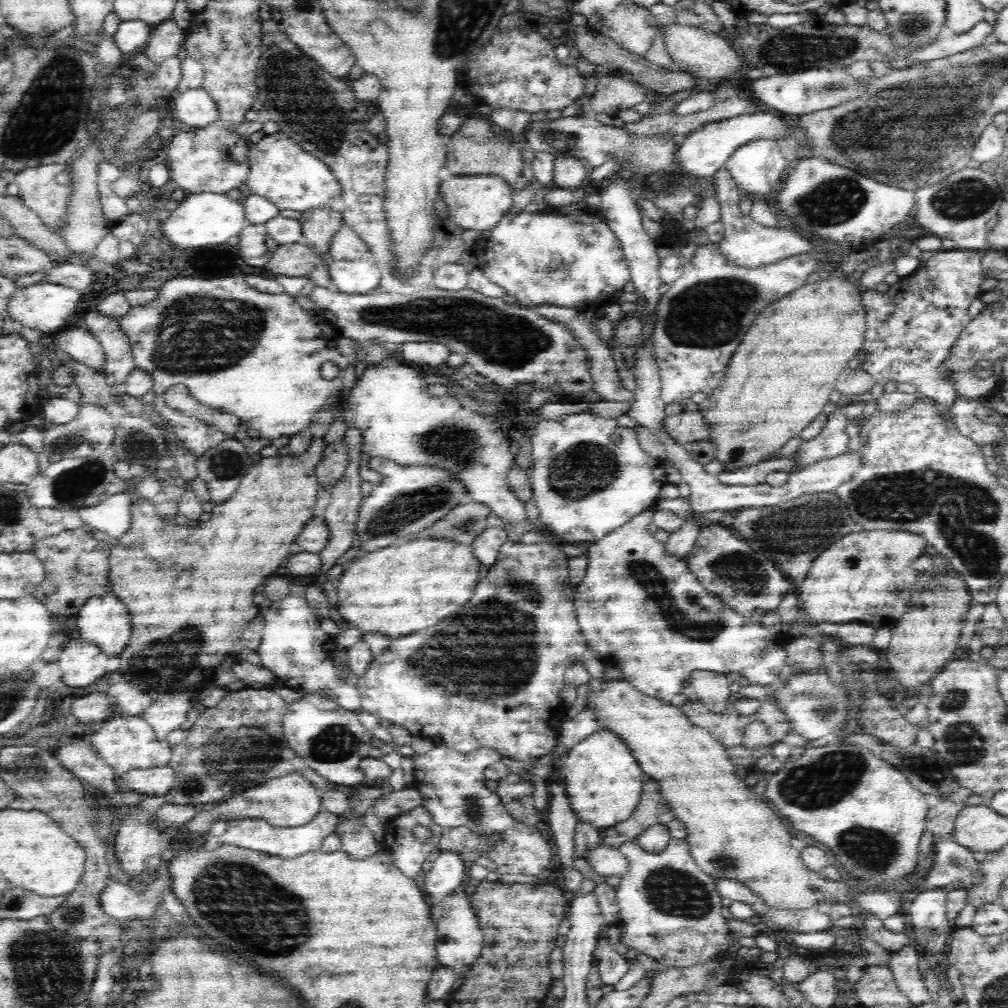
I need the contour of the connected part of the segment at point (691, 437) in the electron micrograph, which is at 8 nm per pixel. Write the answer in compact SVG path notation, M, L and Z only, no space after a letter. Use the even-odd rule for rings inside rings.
M690 412L680 415L666 416L666 429L680 444L710 442L712 425L706 423L702 412Z

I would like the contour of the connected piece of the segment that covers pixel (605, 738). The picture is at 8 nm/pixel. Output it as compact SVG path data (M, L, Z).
M599 726L594 732L585 736L578 744L575 744L566 754L568 758L562 758L559 762L562 766L562 775L564 775L564 787L570 794L573 810L579 820L586 820L594 824L601 831L607 831L614 824L628 820L632 810L636 808L642 792L642 776L644 772L640 768L630 746L618 736L618 733L612 732L610 728Z

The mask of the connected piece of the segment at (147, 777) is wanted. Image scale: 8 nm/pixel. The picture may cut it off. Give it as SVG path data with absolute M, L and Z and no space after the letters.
M169 764L144 770L132 770L126 774L126 783L130 790L144 792L148 797L164 797L174 788L176 771Z

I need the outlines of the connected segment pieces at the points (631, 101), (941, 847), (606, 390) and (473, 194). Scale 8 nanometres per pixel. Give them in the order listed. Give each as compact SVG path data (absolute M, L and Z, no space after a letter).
M603 76L597 90L579 108L579 115L595 117L597 114L616 116L620 110L634 108L646 102L648 91L638 83L627 81L624 76Z
M939 841L934 844L936 863L926 878L926 888L942 886L951 888L953 883L962 884L962 889L970 893L983 884L983 864L977 862L971 851L958 843Z
M540 305L533 308L540 316L554 321L556 324L561 324L562 327L565 325L571 325L572 334L578 341L578 345L582 346L584 352L588 354L588 367L590 367L590 373L592 373L593 387L592 395L594 398L601 401L626 403L628 407L632 407L635 402L632 392L628 392L626 388L621 386L620 374L618 374L618 368L616 360L614 360L613 350L611 345L608 346L608 342L600 339L597 332L593 330L591 322L594 321L595 312L590 310L588 307L580 309L568 309L558 306Z
M499 174L455 175L442 182L439 190L442 191L454 223L458 223L465 230L474 230L480 234L490 232L498 226L504 214L514 206L516 194L516 189Z

